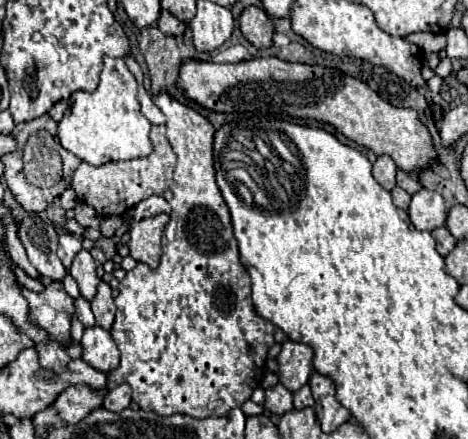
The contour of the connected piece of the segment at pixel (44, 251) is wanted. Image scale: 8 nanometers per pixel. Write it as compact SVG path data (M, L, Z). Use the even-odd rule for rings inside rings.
M25 214L17 224L17 236L27 250L31 264L51 280L63 280L67 270L57 258L59 236L49 220L43 214Z

